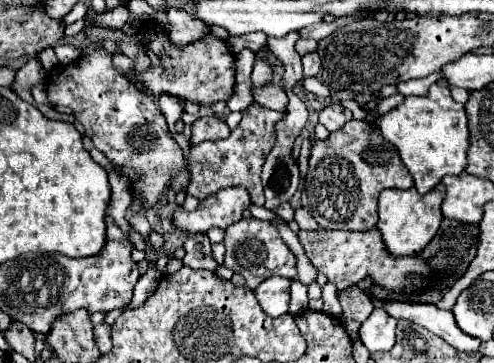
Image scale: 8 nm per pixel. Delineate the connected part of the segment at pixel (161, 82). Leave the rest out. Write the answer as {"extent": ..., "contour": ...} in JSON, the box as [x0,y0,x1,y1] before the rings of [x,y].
{"extent":[136,26,234,104],"contour":[[[150,26],[150,40],[144,44],[146,52],[152,60],[152,68],[148,72],[136,74],[136,80],[152,94],[152,96],[162,96],[162,94],[170,94],[182,100],[190,100],[190,102],[198,102],[198,104],[212,104],[218,100],[228,100],[232,96],[232,88],[234,88],[234,54],[230,52],[228,44],[218,40],[216,36],[208,34],[198,42],[192,42],[186,48],[178,48],[170,42],[170,38]]]}

